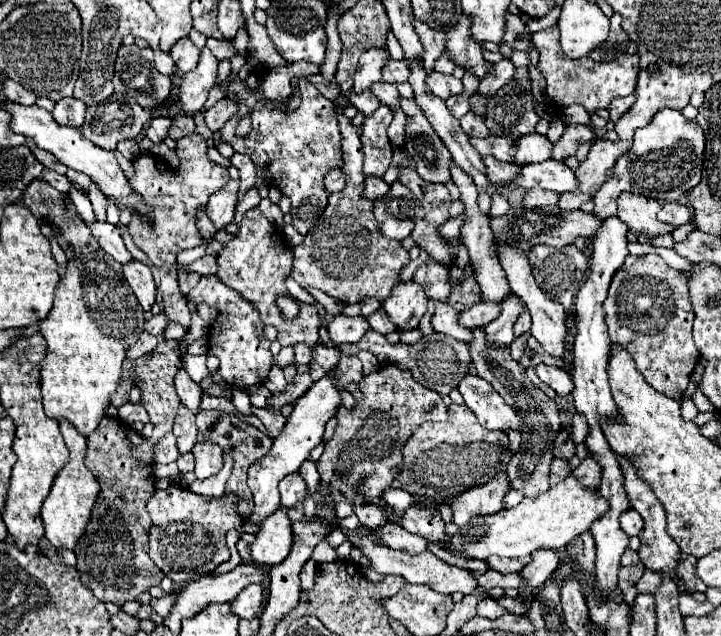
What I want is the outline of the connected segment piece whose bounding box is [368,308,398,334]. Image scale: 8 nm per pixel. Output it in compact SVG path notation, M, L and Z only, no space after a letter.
M378 308L378 310L372 314L372 318L368 316L368 324L372 326L372 330L376 330L376 332L380 332L380 334L388 334L388 332L398 330L394 324L390 324L390 318L386 316L386 312L382 312L382 308Z

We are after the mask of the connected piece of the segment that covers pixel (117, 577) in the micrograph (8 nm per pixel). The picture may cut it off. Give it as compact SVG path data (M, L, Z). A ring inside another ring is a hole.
M104 416L96 432L92 432L88 438L88 452L84 458L86 468L98 478L100 482L100 494L94 502L90 520L86 524L86 532L78 540L74 552L76 552L76 570L80 572L82 584L92 590L92 594L102 602L114 602L122 606L126 600L136 600L142 592L148 592L150 586L158 586L164 578L162 570L150 560L148 556L148 530L150 530L150 516L146 510L146 504L150 496L154 494L156 478L152 474L152 454L154 454L154 442L142 438L130 424ZM136 482L142 482L142 488L136 488Z

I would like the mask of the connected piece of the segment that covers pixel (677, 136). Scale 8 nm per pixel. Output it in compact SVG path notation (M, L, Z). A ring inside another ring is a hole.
M662 108L654 120L634 132L632 148L614 164L612 176L600 186L594 196L594 214L602 220L616 212L620 192L634 192L660 202L682 202L684 196L700 182L704 162L704 132L678 110Z

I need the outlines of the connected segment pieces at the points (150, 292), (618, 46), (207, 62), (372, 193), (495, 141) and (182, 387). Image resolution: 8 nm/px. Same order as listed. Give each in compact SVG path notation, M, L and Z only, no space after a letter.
M130 260L130 264L124 266L124 276L126 276L132 292L136 294L140 306L146 312L152 310L154 300L156 300L156 286L154 286L154 278L152 278L150 268L138 260Z
M614 14L610 18L610 36L608 36L608 40L598 50L592 50L588 54L588 58L594 58L596 62L616 60L620 54L626 54L628 44L630 44L630 38L626 36L626 32L620 26L620 16Z
M202 48L202 58L198 66L192 72L184 74L180 82L180 106L184 114L192 116L204 106L208 92L216 82L216 68L218 60L208 48Z
M368 176L368 178L366 178L364 196L366 196L368 200L384 198L388 192L390 192L390 184L386 184L382 178L378 178L378 176Z
M488 136L488 138L472 138L472 146L478 150L478 154L494 154L498 160L512 162L516 152L516 140L504 138L504 136Z
M184 368L178 370L174 382L176 382L176 392L178 392L180 402L182 402L192 414L198 414L198 412L200 412L200 398L202 398L200 386L198 386L194 380L190 380L190 376L188 376L188 372L186 372Z

